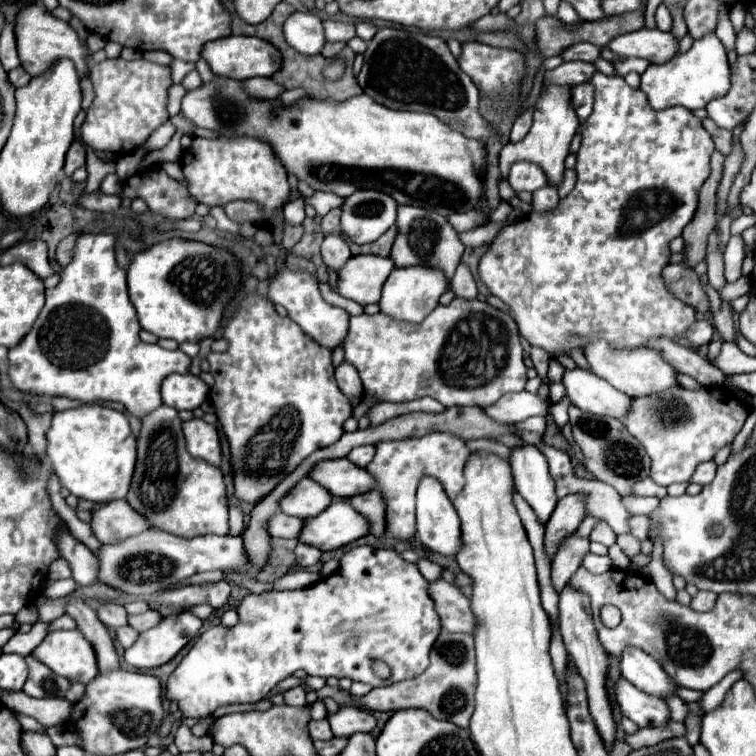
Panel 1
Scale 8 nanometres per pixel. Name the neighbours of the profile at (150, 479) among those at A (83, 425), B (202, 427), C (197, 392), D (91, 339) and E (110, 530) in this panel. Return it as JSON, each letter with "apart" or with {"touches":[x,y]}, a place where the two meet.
{"A":{"touches":[133,468]},"B":{"touches":[191,454]},"C":{"touches":[170,406]},"D":{"touches":[150,411]},"E":{"touches":[137,512]}}

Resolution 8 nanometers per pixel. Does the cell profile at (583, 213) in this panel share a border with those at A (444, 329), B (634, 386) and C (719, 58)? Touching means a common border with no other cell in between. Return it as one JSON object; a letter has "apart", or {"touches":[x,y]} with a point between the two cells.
{"A":{"touches":[515,322]},"B":{"touches":[613,346]},"C":{"touches":[661,109]}}

